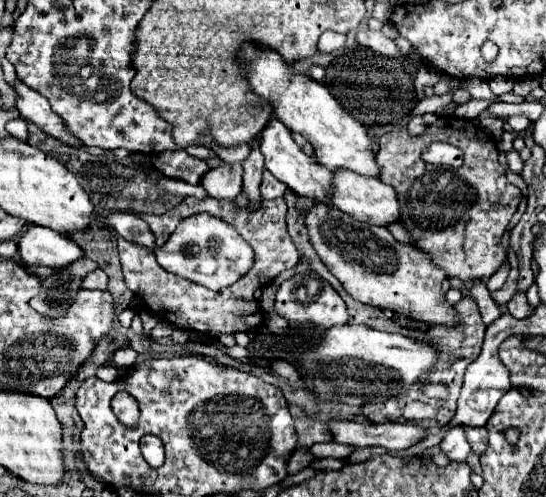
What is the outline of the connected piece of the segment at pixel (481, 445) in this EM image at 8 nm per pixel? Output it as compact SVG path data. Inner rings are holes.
M464 427L464 433L466 433L466 439L472 447L472 451L476 455L482 455L486 451L486 445L488 445L488 431L482 427L482 429L474 429L474 427Z

